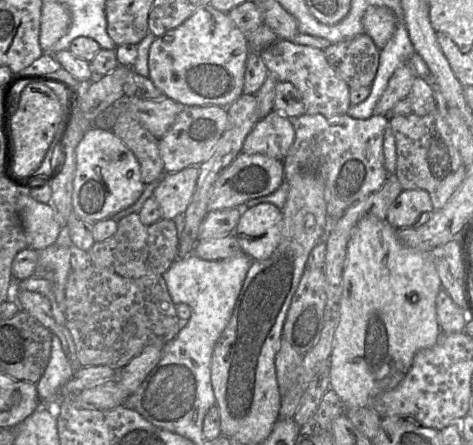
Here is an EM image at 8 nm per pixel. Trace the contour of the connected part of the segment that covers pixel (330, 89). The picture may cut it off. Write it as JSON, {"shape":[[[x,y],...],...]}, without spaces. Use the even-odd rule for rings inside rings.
{"shape":[[[278,39],[259,53],[268,69],[280,82],[290,82],[302,96],[306,114],[321,114],[326,117],[347,114],[350,104],[350,88],[328,64],[324,50],[292,41]]]}

